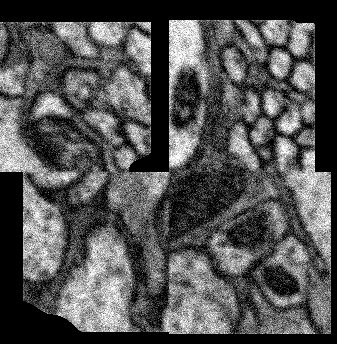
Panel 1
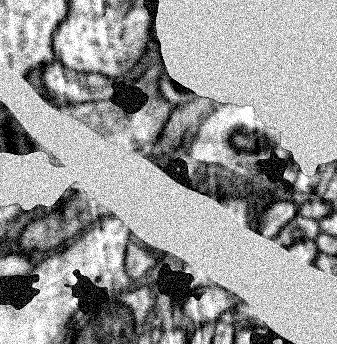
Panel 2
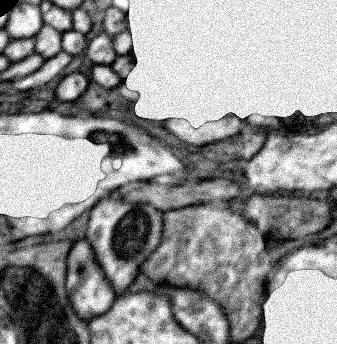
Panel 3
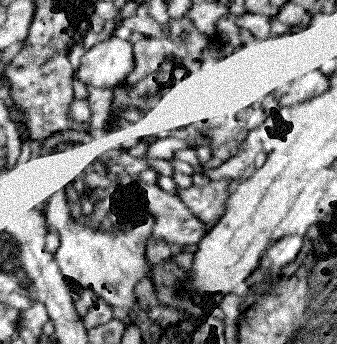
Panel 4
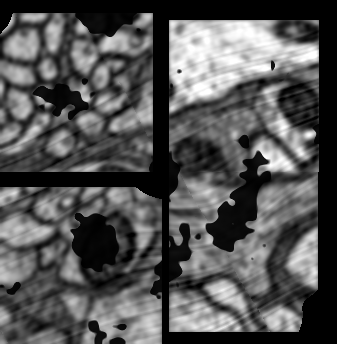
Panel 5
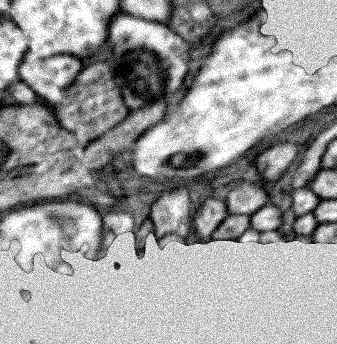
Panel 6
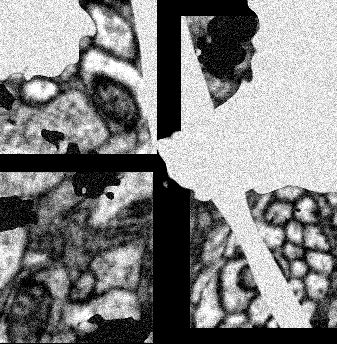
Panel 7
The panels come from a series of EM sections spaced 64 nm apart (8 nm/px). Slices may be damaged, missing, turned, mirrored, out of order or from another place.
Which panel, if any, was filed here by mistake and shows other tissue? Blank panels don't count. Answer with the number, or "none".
4

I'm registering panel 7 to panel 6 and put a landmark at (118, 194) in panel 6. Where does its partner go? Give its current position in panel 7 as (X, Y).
(70, 252)

